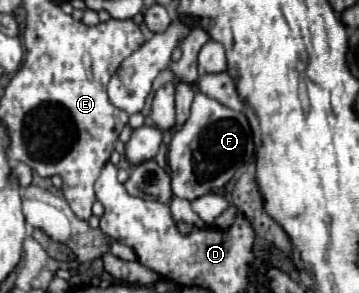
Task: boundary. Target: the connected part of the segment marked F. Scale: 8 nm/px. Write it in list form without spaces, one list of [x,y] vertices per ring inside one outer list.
[[[197,93],[191,105],[191,117],[173,135],[169,145],[173,195],[193,201],[211,189],[219,189],[249,157],[253,157],[253,135],[247,117],[241,111],[233,111],[219,101]]]

